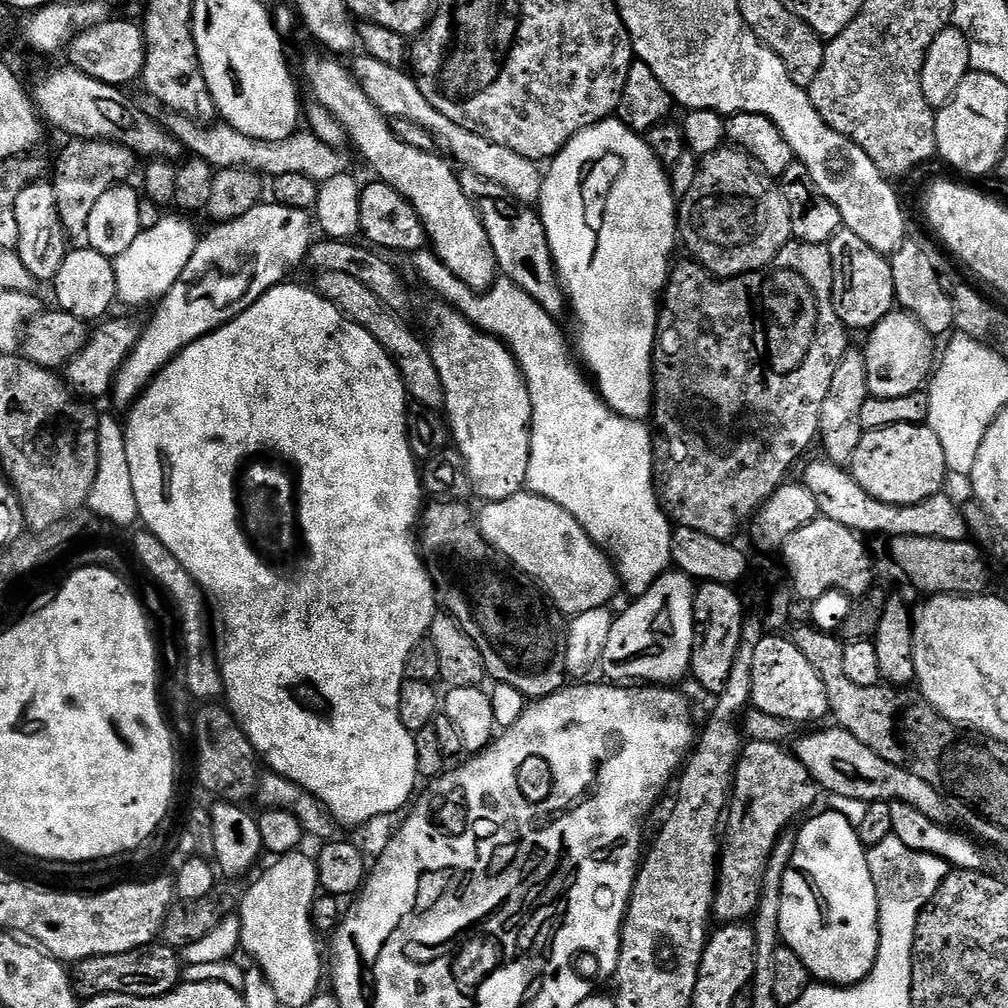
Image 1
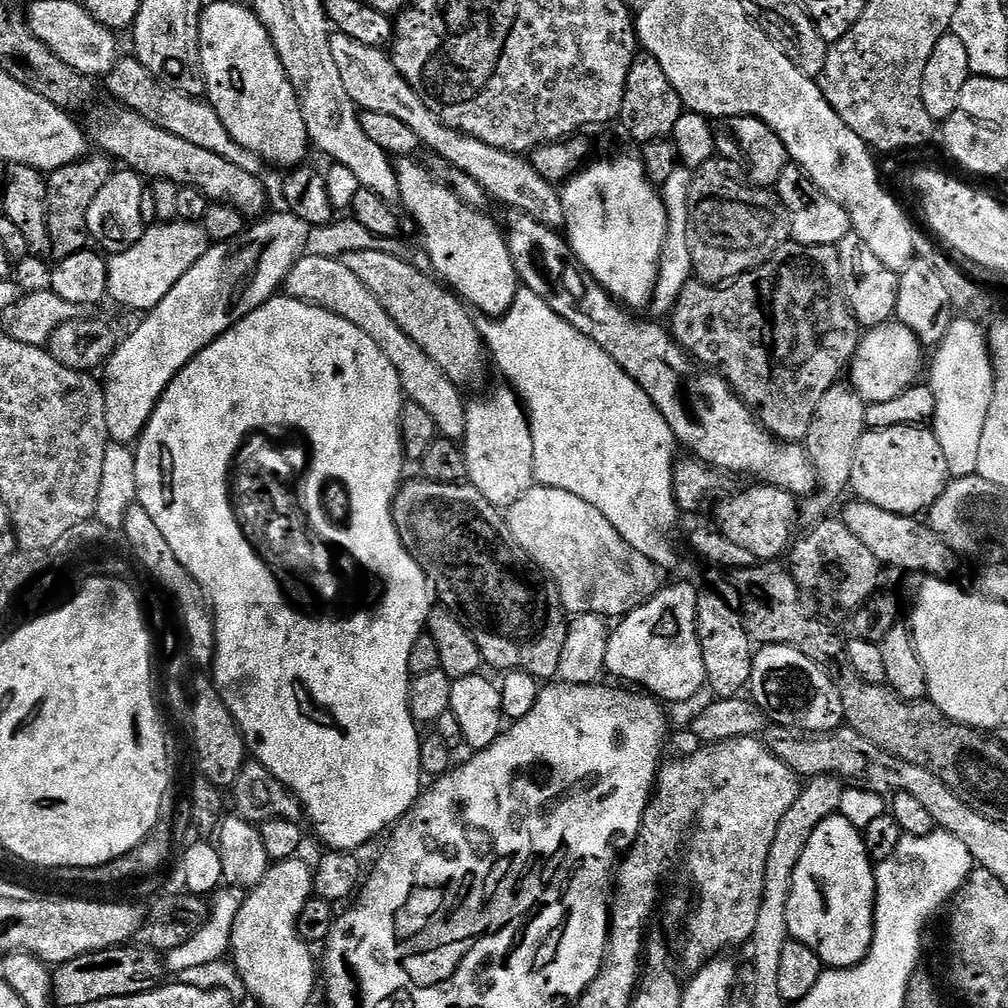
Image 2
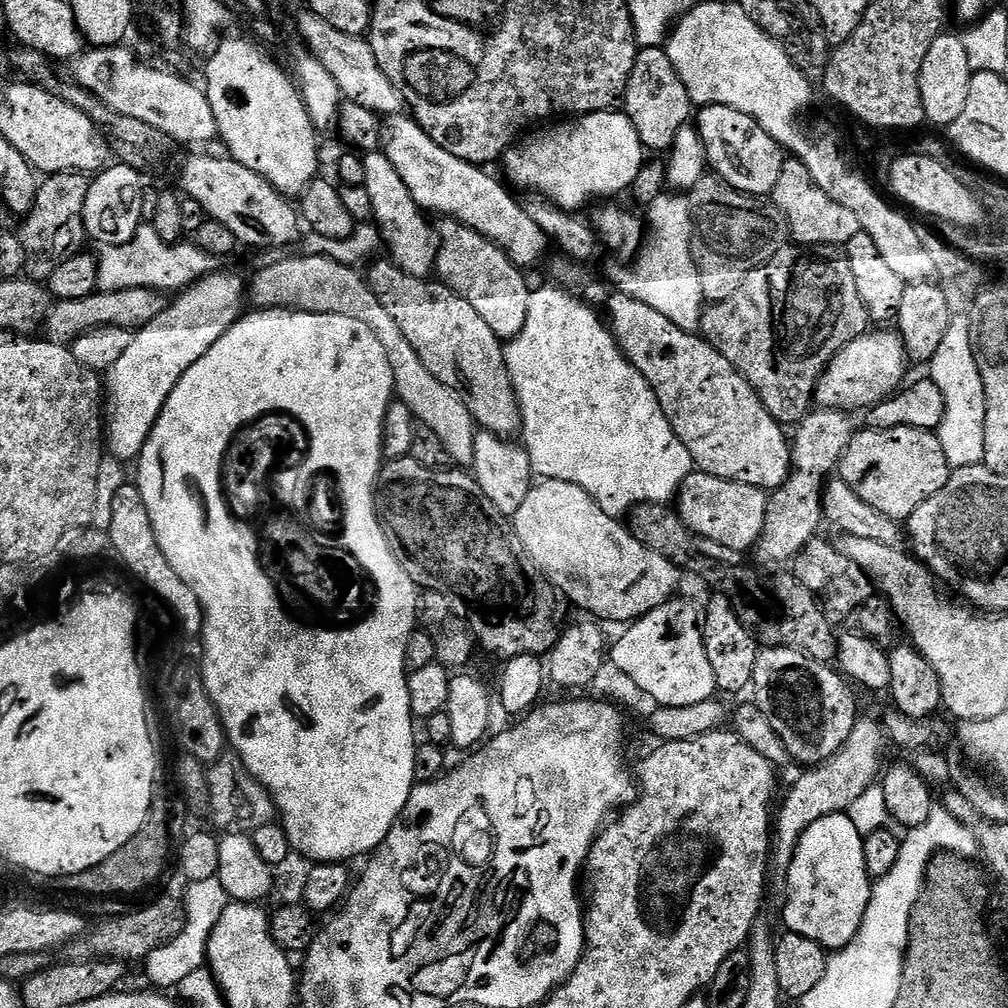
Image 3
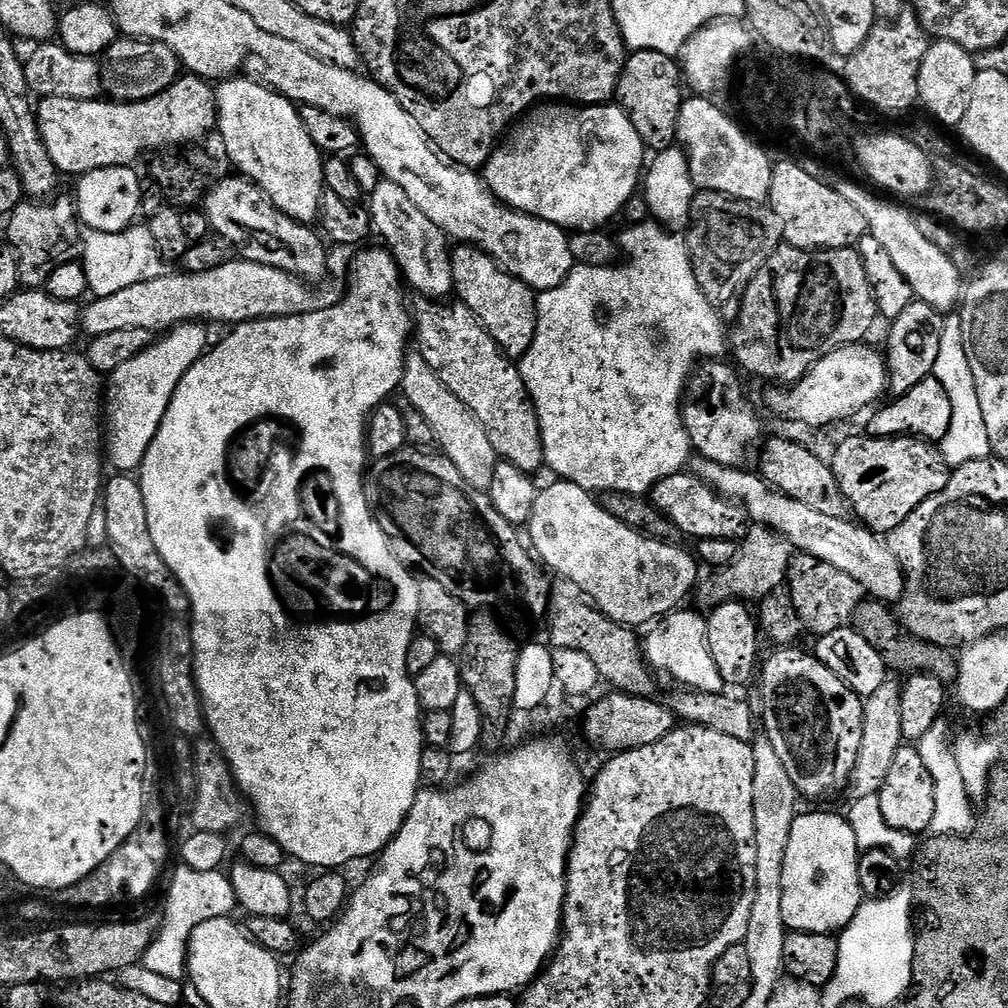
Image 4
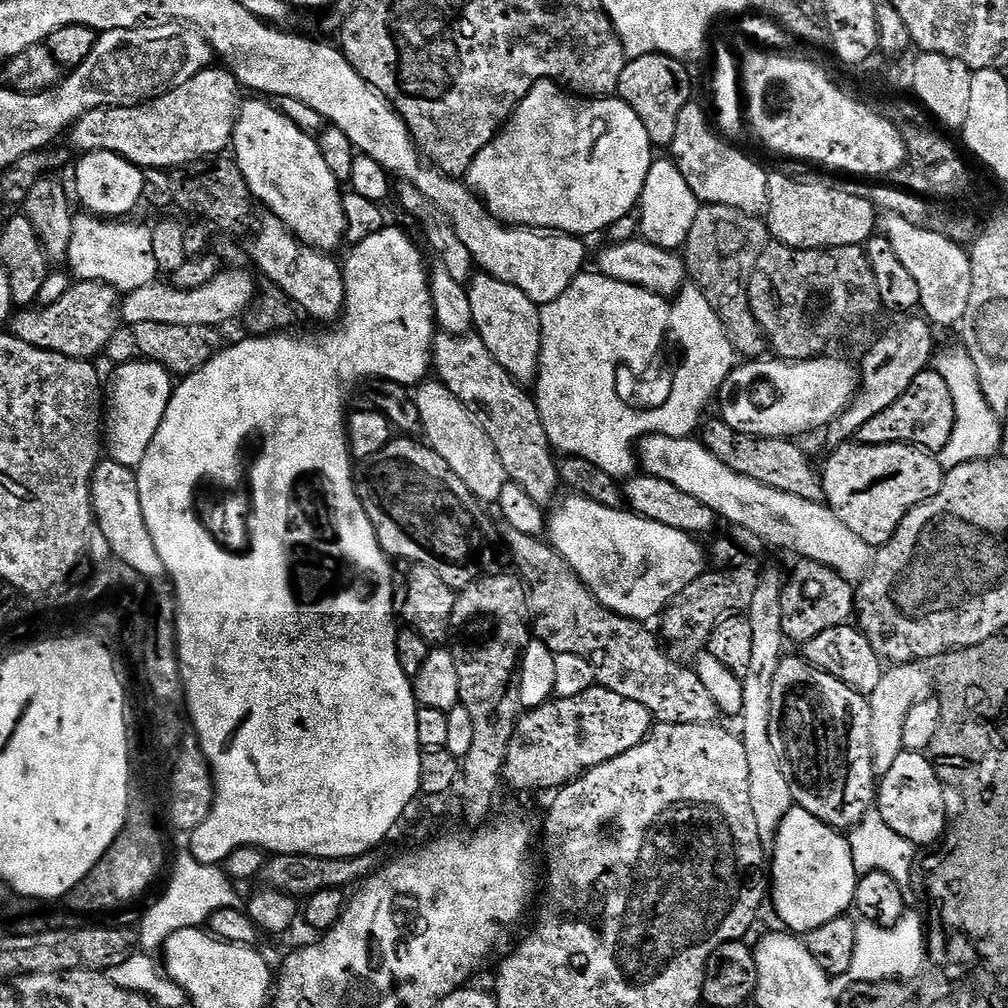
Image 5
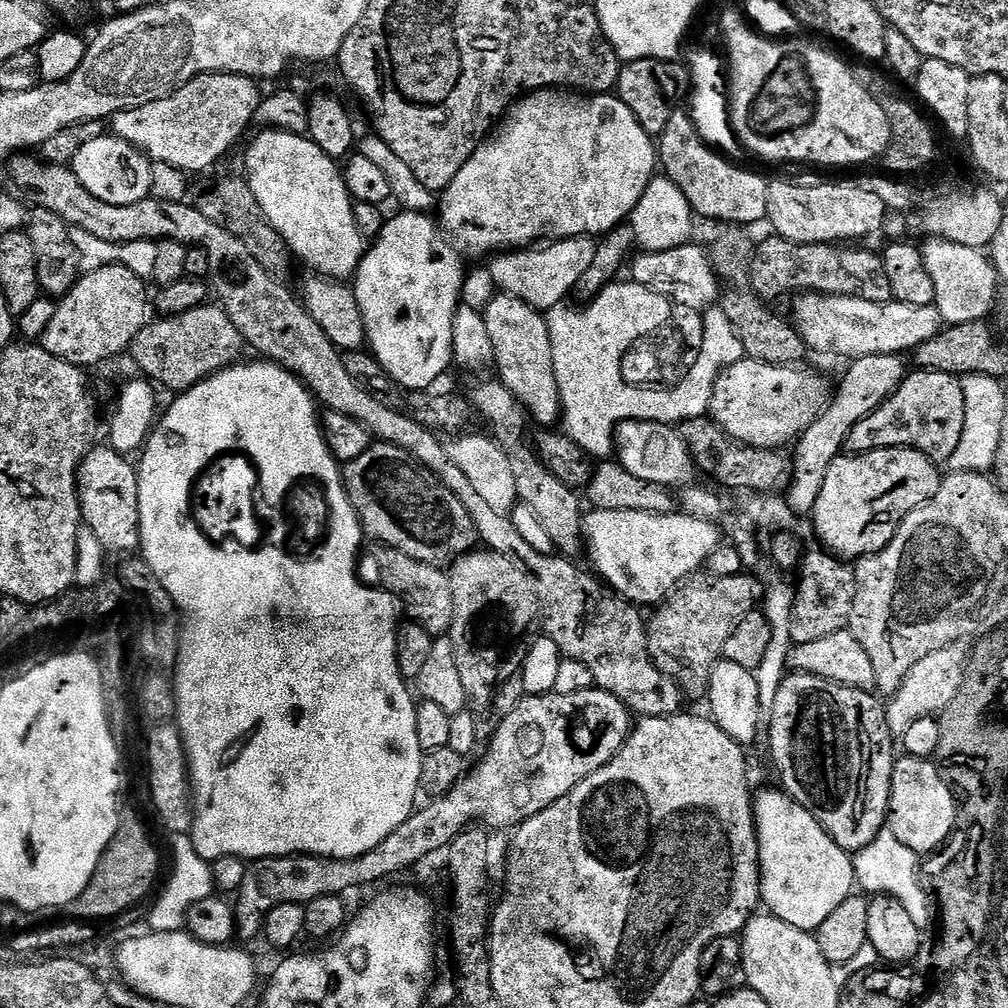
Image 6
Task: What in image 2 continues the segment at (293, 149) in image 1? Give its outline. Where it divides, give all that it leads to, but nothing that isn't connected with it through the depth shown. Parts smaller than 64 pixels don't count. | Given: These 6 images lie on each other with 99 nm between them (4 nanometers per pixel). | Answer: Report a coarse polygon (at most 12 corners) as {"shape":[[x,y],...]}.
{"shape":[[117,59],[109,97],[154,126],[258,177],[265,160],[234,142],[211,104]]}

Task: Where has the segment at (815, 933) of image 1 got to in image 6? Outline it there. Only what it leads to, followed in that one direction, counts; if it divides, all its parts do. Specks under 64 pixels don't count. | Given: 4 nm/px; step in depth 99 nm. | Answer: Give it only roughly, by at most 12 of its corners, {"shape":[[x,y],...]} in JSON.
{"shape":[[783,790],[754,800],[760,892],[803,932],[853,895],[853,857]]}

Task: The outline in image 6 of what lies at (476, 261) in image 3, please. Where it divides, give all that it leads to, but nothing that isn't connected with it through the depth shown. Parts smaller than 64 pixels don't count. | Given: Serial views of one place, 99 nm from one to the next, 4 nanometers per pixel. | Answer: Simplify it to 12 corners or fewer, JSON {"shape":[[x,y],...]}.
{"shape":[[513,296],[482,309],[498,379],[558,420],[548,321]]}

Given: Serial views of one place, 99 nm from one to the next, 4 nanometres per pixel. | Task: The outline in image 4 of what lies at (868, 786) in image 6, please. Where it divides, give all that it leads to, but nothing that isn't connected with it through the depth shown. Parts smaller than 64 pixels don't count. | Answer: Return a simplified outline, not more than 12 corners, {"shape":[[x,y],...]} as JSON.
{"shape":[[811,651],[758,672],[762,728],[801,797],[849,787],[865,701]]}

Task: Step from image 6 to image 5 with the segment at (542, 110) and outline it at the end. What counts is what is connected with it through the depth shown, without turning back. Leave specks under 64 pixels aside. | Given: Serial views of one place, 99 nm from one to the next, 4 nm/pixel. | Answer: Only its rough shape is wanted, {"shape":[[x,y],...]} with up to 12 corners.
{"shape":[[539,80],[474,158],[492,219],[589,238],[654,149],[619,98]]}

